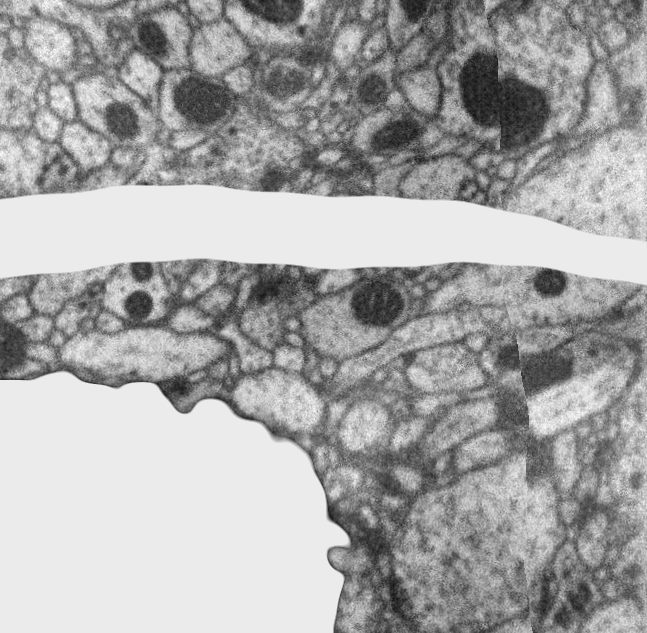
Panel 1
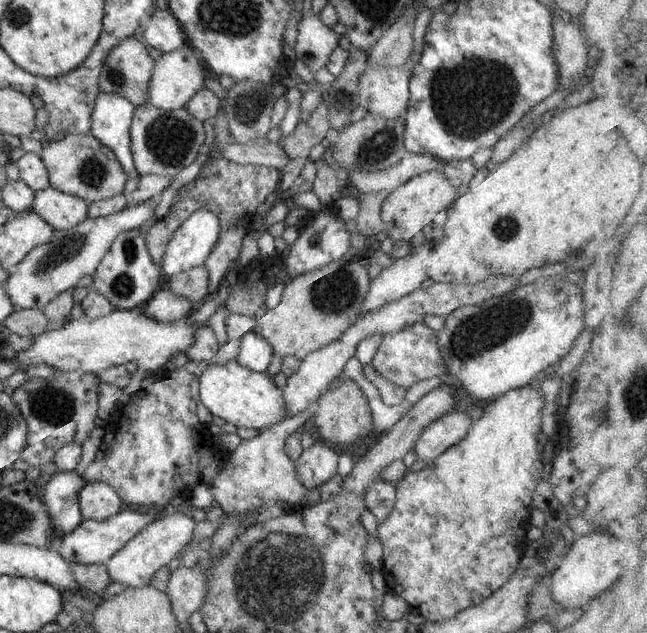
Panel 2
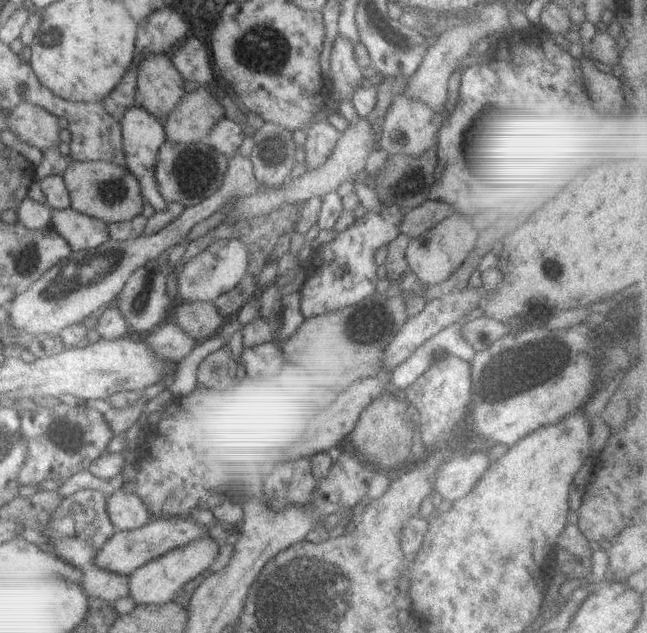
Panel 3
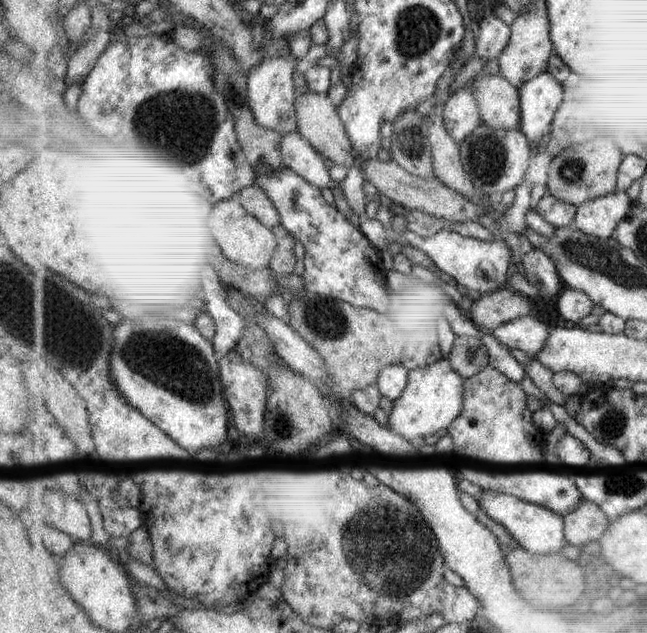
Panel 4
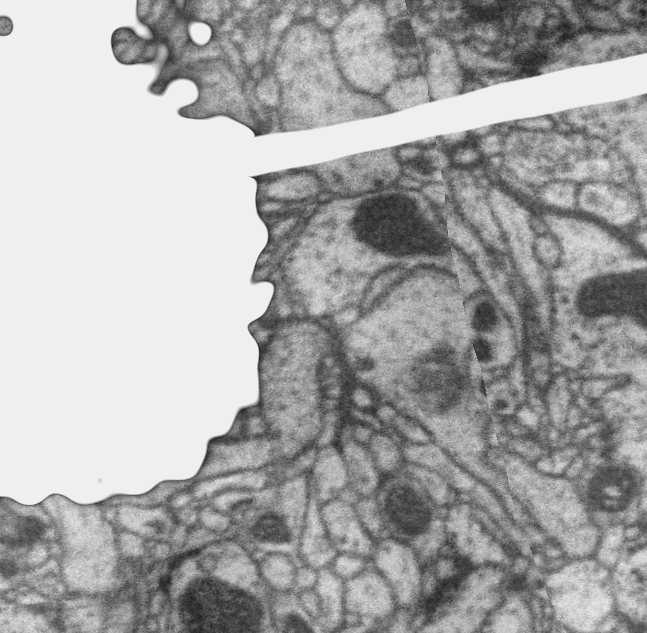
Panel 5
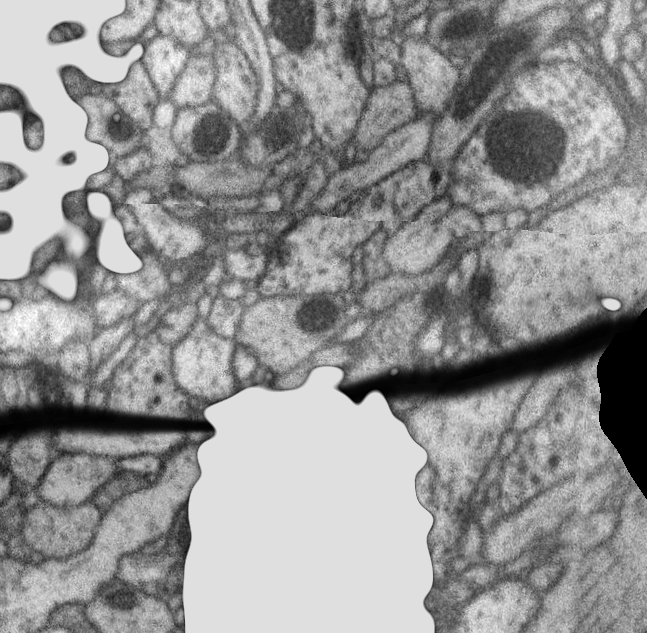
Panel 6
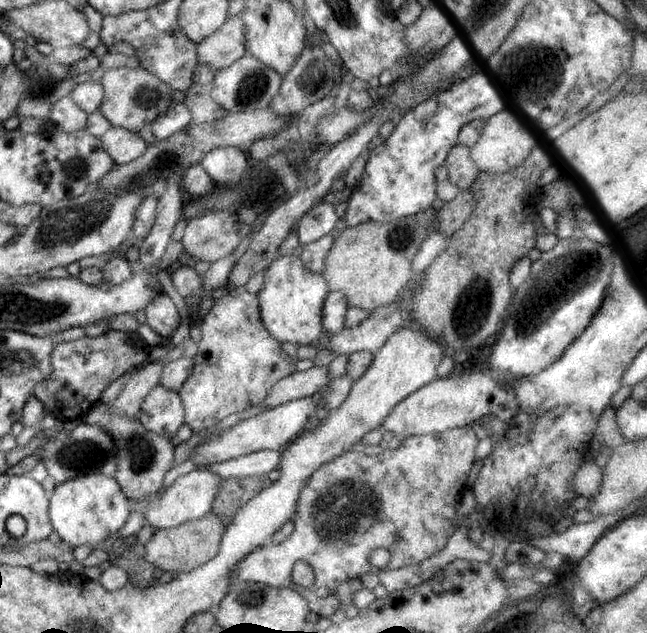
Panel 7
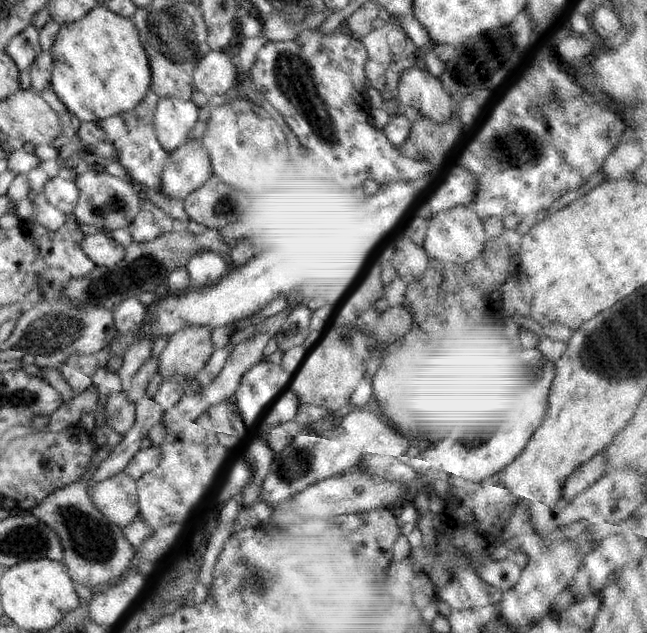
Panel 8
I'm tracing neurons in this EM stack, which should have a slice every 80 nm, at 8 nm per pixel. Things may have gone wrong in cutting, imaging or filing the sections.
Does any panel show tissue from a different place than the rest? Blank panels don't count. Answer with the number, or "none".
5

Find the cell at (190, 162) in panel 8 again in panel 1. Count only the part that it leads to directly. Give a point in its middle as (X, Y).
(213, 48)

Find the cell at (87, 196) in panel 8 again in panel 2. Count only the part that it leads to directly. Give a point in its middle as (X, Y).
(79, 166)

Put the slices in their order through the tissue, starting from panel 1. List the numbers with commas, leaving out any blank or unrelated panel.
1, 2, 3, 4, 6, 7, 8

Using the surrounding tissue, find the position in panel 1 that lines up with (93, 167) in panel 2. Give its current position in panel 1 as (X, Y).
(120, 111)

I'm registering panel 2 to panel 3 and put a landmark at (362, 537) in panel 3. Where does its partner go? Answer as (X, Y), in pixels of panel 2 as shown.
(334, 509)

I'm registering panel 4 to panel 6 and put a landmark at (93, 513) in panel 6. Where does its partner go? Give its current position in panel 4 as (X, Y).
(518, 556)

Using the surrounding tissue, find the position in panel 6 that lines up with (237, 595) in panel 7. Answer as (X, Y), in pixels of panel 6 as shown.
(105, 593)

